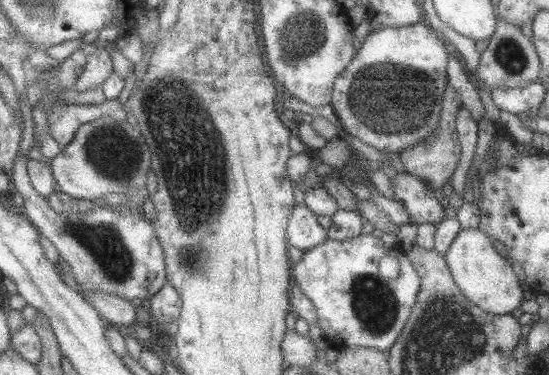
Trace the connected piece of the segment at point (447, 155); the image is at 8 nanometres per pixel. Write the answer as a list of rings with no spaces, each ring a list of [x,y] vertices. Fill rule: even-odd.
[[[448,85],[445,92],[444,101],[442,104],[441,120],[437,125],[437,130],[432,134],[431,138],[427,138],[427,142],[423,142],[425,152],[421,152],[421,146],[417,143],[415,147],[403,150],[400,154],[400,160],[403,162],[406,172],[419,177],[427,185],[436,188],[437,190],[445,186],[455,172],[457,165],[461,162],[462,146],[459,143],[456,132],[455,121],[459,110],[463,108],[460,94]]]

